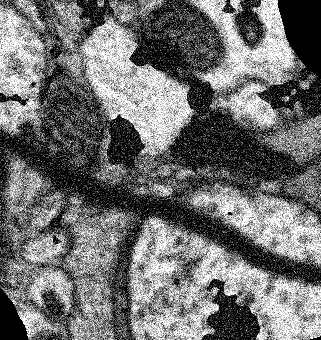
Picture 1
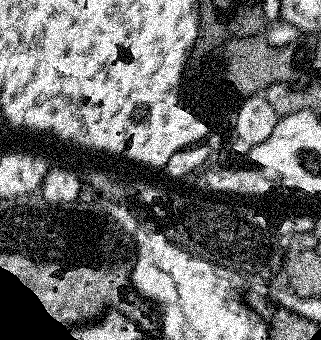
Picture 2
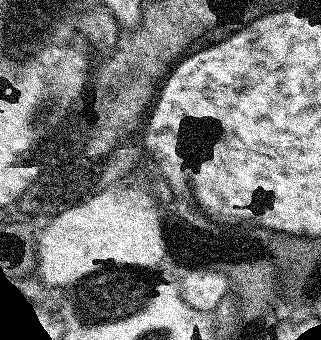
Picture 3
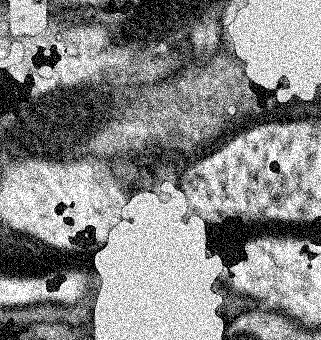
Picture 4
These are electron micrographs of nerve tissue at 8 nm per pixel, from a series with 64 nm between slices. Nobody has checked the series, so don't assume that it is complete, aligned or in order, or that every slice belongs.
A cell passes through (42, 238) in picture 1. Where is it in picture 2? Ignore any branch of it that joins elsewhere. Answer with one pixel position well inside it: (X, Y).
(24, 164)

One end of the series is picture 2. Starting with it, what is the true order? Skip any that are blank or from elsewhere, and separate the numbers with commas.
2, 4, 3, 1

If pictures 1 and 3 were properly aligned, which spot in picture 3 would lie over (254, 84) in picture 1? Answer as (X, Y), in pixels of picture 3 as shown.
(194, 301)

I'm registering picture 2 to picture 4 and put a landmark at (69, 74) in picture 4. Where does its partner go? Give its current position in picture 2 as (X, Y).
(178, 259)

